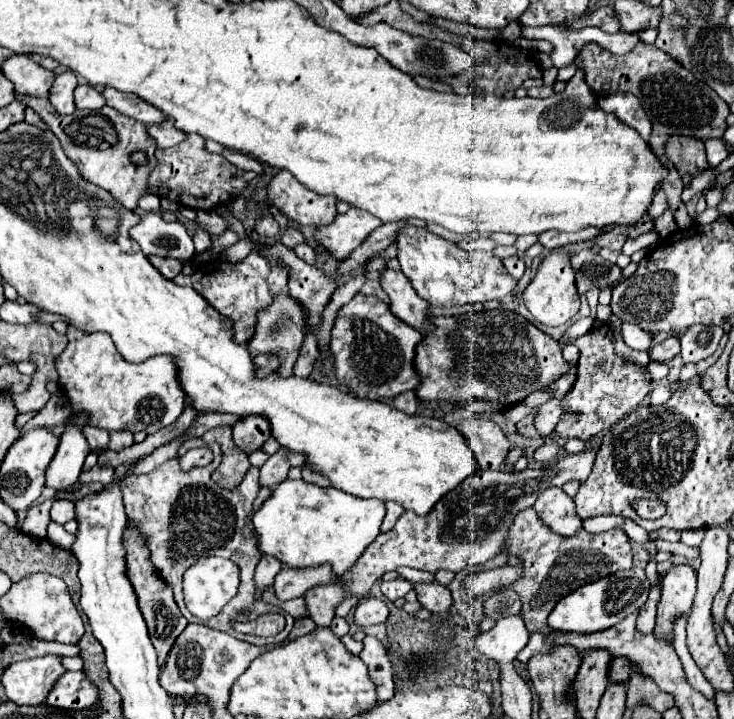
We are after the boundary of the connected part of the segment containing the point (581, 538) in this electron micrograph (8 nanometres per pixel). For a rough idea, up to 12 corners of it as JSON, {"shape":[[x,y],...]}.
{"shape":[[525,509],[507,549],[525,565],[521,617],[551,631],[561,597],[633,565],[621,529],[561,537]]}

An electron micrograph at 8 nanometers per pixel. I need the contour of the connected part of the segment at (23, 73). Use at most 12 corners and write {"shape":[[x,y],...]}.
{"shape":[[11,55],[1,71],[17,93],[47,97],[55,79],[27,55]]}

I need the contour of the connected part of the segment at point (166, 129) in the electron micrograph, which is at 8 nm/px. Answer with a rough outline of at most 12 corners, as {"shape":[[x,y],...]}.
{"shape":[[171,119],[145,125],[159,147],[173,147],[185,139]]}

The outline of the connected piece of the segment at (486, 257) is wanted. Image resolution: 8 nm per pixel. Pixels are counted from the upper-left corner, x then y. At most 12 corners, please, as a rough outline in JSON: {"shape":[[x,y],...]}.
{"shape":[[427,229],[397,235],[397,259],[431,305],[501,299],[503,261]]}

